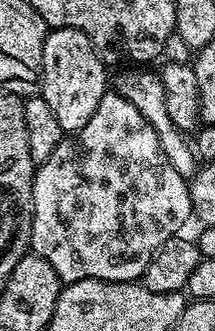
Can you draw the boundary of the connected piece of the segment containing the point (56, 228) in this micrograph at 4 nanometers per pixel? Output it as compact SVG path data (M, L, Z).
M114 90L105 92L102 102L98 102L98 110L94 110L90 122L86 122L86 126L82 126L82 130L78 130L75 134L65 135L64 140L58 142L58 150L54 150L54 154L50 154L50 158L46 158L34 172L30 248L35 255L46 258L46 262L50 262L50 266L54 266L54 274L58 274L58 278L64 284L73 284L79 280L139 281L150 262L152 253L158 250L158 246L162 246L162 242L177 235L183 229L180 227L187 220L192 219L192 190L189 181L182 174L178 174L178 170L174 170L174 166L166 158L166 154L158 142L158 134L154 134L154 126L150 126L150 122L146 122L146 118L142 118L142 114L138 114L138 109L132 103L126 102L126 98L122 98Z

